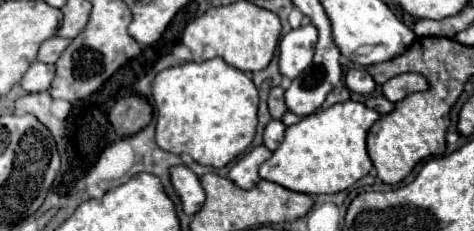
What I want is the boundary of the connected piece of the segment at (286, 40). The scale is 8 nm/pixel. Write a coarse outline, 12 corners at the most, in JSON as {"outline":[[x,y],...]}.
{"outline":[[312,25],[282,37],[278,67],[294,79],[312,63],[318,31]]}

